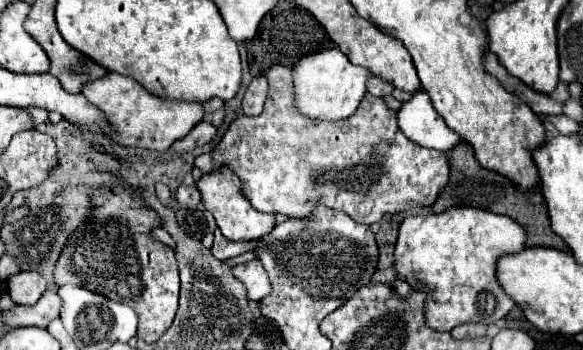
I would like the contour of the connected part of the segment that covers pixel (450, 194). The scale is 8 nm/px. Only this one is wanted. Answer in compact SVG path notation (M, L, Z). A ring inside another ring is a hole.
M463 140L453 150L447 152L447 158L451 164L451 176L449 176L447 186L443 188L443 192L439 194L439 198L433 204L433 208L431 208L433 212L439 214L439 212L445 212L447 208L453 208L453 206L469 206L469 208L481 208L481 210L505 214L525 228L527 246L551 246L557 250L565 250L563 238L557 236L549 226L547 206L545 206L545 200L539 190L521 192L505 176L501 176L493 170L481 168L473 156L471 146L467 146L467 142L463 142Z

